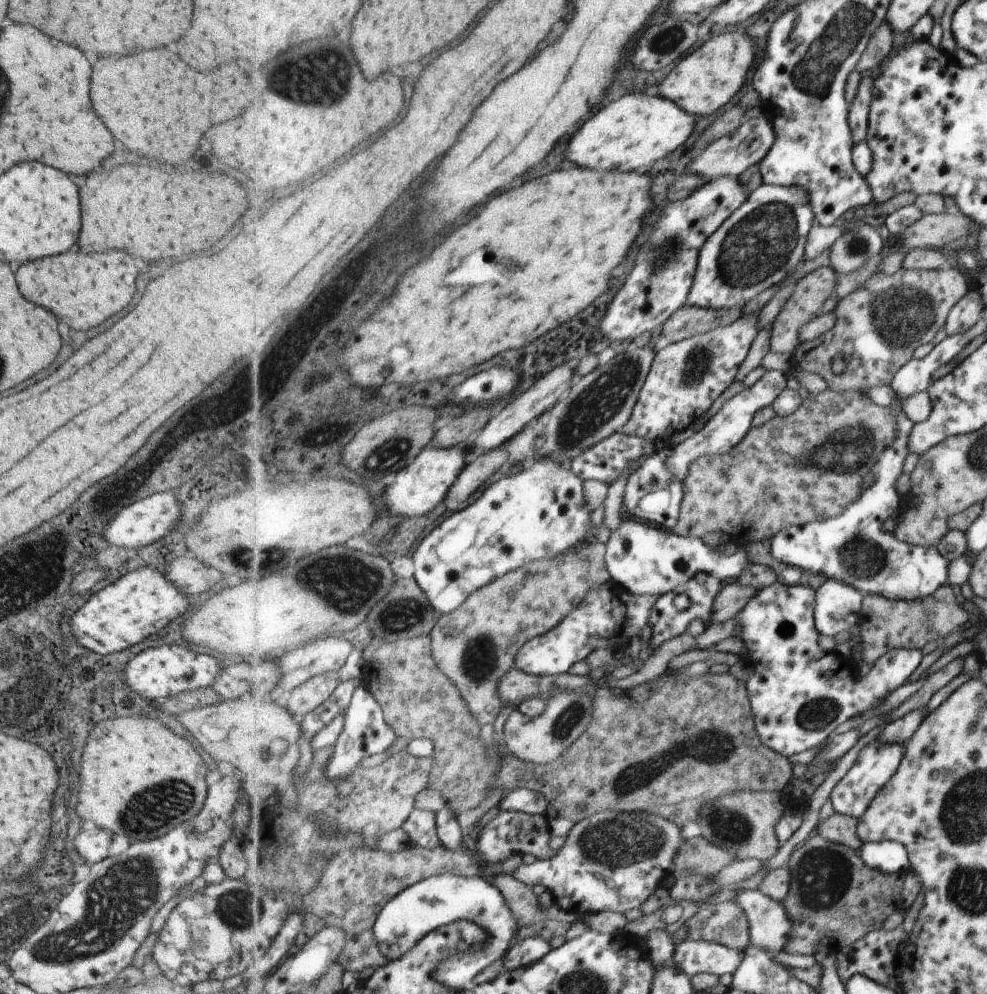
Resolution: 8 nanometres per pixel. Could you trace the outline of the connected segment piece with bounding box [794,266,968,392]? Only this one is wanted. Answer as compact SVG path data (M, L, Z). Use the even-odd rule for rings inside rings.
M901 267L898 271L893 274L884 274L879 271L878 273L874 273L860 288L856 291L849 293L842 300L837 302L835 306L835 313L838 315L838 324L835 325L833 330L826 332L816 338L814 341L806 341L798 346L795 349L794 356L795 362L799 364L802 369L816 372L820 374L827 382L829 388L833 390L840 390L843 392L851 392L851 391L867 391L869 388L875 388L875 386L885 386L888 384L891 386L894 381L895 375L905 366L911 359L914 358L915 349L918 346L927 344L931 342L931 338L937 334L937 330L945 324L945 314L953 308L953 305L967 292L967 284L965 284L965 278L963 277L963 282L961 282L961 272L957 270L957 268L945 268L945 270L937 269L937 270L909 270L905 267ZM839 352L843 352L845 363L847 364L845 370L839 375L833 374L833 368L831 368L831 364L833 364L833 358L835 358L835 354L839 354ZM867 360L867 371L860 368L861 363Z

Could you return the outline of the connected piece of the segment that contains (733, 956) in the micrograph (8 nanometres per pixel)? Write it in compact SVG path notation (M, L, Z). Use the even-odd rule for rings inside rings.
M687 940L676 946L676 963L691 976L699 972L717 976L729 972L733 975L744 963L746 950L723 945L717 941Z

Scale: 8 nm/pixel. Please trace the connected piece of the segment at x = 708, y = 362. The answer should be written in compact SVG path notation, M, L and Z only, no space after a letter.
M745 313L732 325L671 343L661 349L656 354L634 413L621 432L649 439L658 445L668 444L674 434L687 430L703 414L707 414L714 402L736 381L735 367L745 354L750 353L759 333L759 313Z

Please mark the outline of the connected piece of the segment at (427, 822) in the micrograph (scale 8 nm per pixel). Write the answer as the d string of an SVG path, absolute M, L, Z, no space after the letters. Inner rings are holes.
M415 809L407 819L402 829L408 834L410 840L422 847L432 849L437 845L443 844L437 833L435 825L436 812Z

